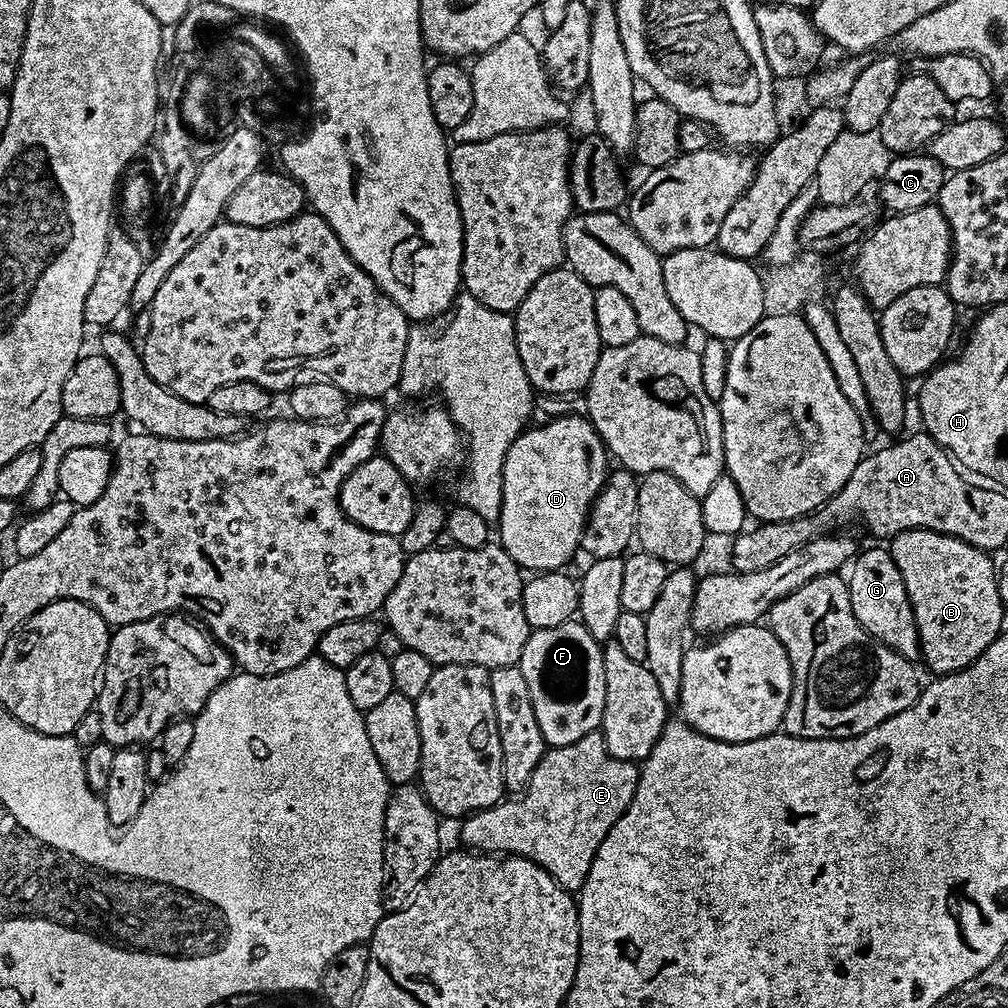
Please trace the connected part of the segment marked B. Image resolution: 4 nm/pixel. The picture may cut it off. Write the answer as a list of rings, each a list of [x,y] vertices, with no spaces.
[[[925,528],[906,530],[893,536],[890,551],[902,574],[902,582],[906,582],[906,594],[914,610],[914,622],[920,635],[922,664],[936,672],[932,674],[937,677],[969,668],[994,643],[1005,627],[1006,606],[998,590],[1000,578],[997,561],[992,561],[993,557],[980,548],[970,546],[970,542],[962,542],[944,532],[931,532]]]

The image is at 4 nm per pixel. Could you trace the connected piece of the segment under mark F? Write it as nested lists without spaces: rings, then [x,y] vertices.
[[[575,619],[567,620],[562,626],[529,631],[526,650],[522,650],[518,666],[522,670],[522,678],[526,678],[526,686],[530,686],[534,718],[538,718],[545,745],[553,748],[570,746],[570,742],[578,742],[578,738],[600,728],[606,706],[606,670],[602,670],[603,657],[601,641],[592,637],[590,630],[586,630],[586,626]]]

